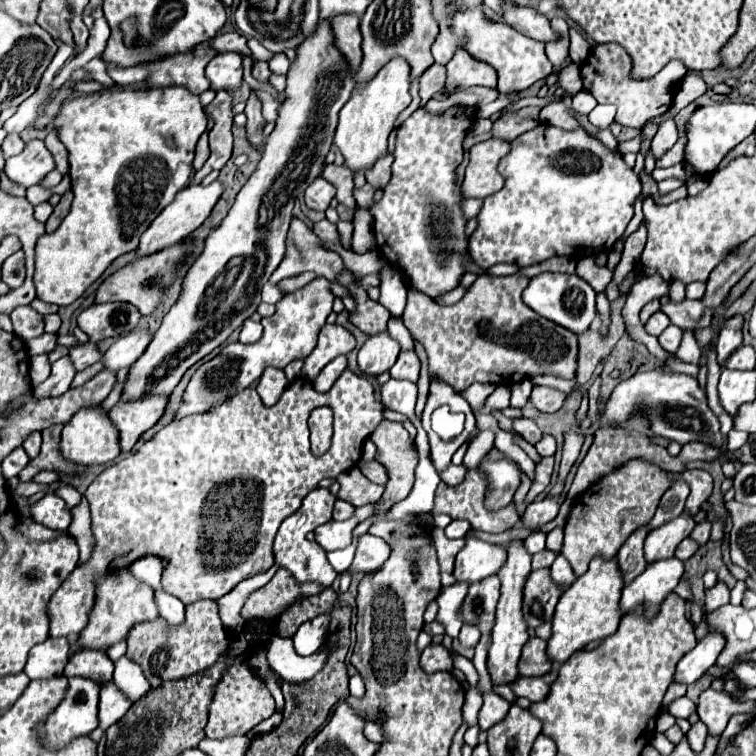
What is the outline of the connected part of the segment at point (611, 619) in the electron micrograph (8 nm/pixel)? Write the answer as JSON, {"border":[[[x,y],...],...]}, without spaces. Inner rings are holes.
{"border":[[[594,558],[586,574],[576,578],[576,582],[560,596],[554,618],[552,636],[548,640],[546,654],[552,662],[566,662],[574,652],[582,650],[588,642],[604,640],[618,630],[620,610],[618,600],[622,592],[622,576],[616,560]]]}

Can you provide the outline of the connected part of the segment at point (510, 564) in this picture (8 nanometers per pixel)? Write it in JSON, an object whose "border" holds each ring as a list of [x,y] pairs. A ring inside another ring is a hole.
{"border":[[[510,542],[508,548],[508,560],[504,564],[504,568],[498,572],[498,578],[502,582],[502,596],[498,602],[498,610],[496,610],[496,624],[492,628],[492,642],[490,642],[490,650],[488,650],[488,672],[492,676],[492,684],[510,684],[516,676],[518,676],[518,658],[520,658],[520,650],[524,646],[524,642],[528,640],[528,626],[522,618],[522,588],[526,582],[526,576],[530,574],[530,554],[516,542]]]}

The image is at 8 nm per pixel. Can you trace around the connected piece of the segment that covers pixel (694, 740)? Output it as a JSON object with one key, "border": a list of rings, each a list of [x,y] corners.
{"border":[[[696,722],[696,724],[692,724],[692,728],[688,730],[688,740],[690,740],[690,746],[692,746],[692,750],[694,750],[696,754],[704,748],[706,736],[708,736],[708,728],[706,728],[704,722]]]}

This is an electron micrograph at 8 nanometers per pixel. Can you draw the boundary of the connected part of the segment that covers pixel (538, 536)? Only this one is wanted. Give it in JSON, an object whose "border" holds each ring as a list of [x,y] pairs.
{"border":[[[533,532],[529,537],[521,542],[530,554],[535,554],[545,548],[545,540],[546,534],[542,532]]]}

